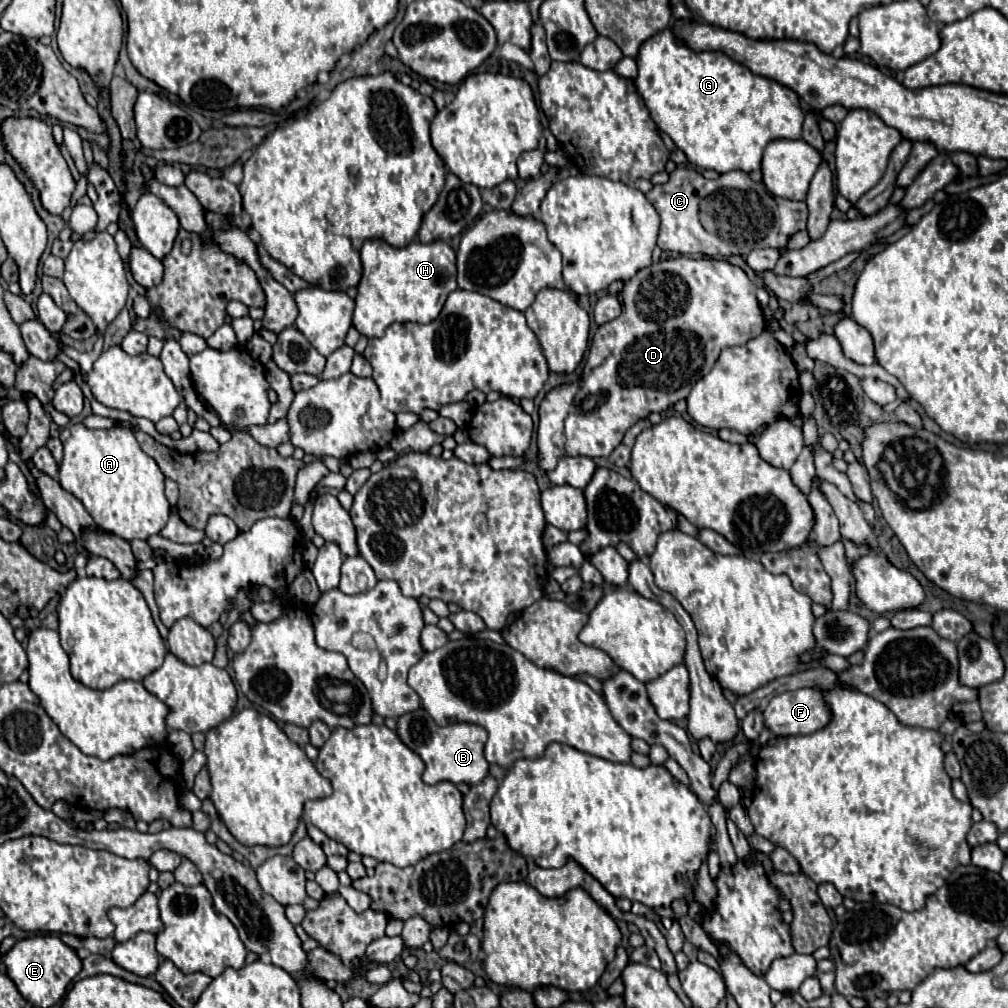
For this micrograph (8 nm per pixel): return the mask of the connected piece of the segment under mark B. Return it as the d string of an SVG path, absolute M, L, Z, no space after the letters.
M418 708L416 712L408 712L398 718L398 736L400 740L412 748L416 754L422 756L426 770L422 780L426 784L438 784L442 780L454 784L478 784L488 774L488 762L484 758L484 744L486 744L486 730L476 724L468 722L454 722L440 728L428 712Z

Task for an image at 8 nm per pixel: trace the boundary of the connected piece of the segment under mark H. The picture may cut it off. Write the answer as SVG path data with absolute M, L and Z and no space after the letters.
M368 240L360 250L360 256L364 274L358 284L356 310L352 322L358 328L358 332L368 338L382 336L384 330L394 322L420 322L420 324L432 322L440 314L448 294L456 290L456 254L444 240L434 240L432 244L412 242L404 248L394 248L384 240Z

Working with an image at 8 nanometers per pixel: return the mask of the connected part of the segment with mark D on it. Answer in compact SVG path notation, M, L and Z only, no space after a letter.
M678 256L678 258L660 260L656 264L640 268L636 272L636 276L628 284L624 284L624 288L618 292L618 300L622 304L622 312L620 312L620 316L616 316L614 320L602 324L596 330L596 334L592 338L592 346L590 346L588 358L586 358L586 364L582 368L582 374L570 384L560 384L560 386L552 388L544 396L544 400L542 400L540 408L538 408L538 416L540 416L540 420L538 420L538 464L546 472L556 466L556 460L560 456L588 456L588 458L604 456L604 458L608 458L610 452L620 444L620 440L624 438L624 434L626 434L626 430L630 426L634 426L642 418L648 418L650 412L662 412L668 406L676 404L678 400L684 400L690 394L692 386L712 370L720 350L724 350L728 346L742 346L742 344L746 344L748 340L760 336L766 330L766 318L764 318L762 308L760 308L760 304L756 300L756 284L746 276L746 272L742 268L732 266L726 260L718 260L718 258Z

